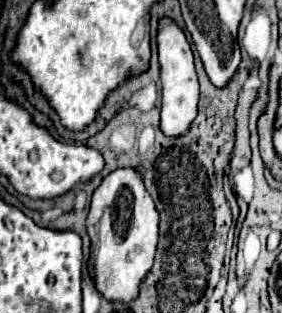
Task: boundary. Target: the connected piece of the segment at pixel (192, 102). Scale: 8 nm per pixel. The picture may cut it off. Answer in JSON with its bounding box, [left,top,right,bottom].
[157,17,199,137]

